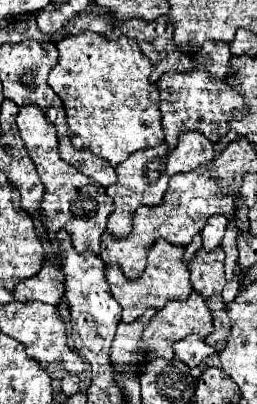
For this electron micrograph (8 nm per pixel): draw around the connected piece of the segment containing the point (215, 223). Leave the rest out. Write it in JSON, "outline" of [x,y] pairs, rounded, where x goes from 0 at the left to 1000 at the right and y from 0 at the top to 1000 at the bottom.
{"outline":[[[868,532],[821,535],[782,574],[790,584],[790,614],[798,619],[837,619],[860,606],[868,584],[883,569],[887,542]]]}

